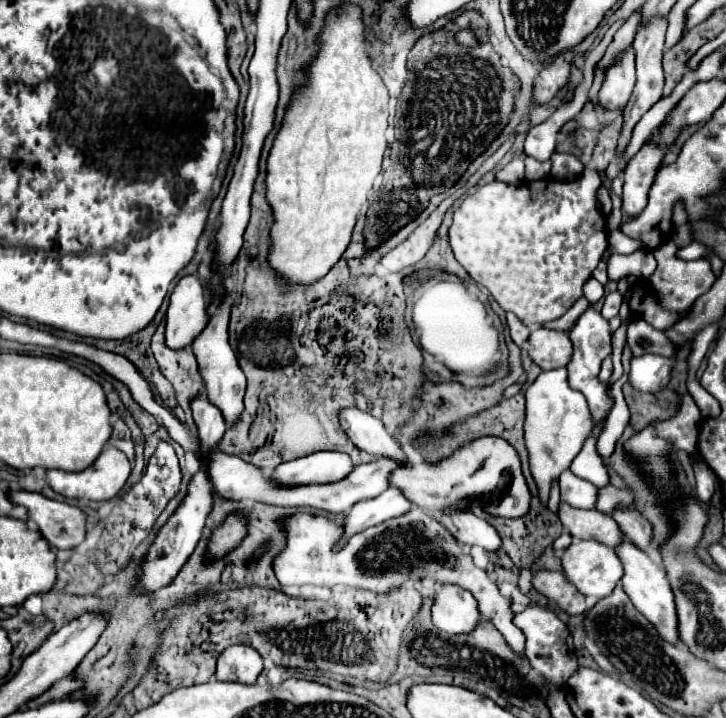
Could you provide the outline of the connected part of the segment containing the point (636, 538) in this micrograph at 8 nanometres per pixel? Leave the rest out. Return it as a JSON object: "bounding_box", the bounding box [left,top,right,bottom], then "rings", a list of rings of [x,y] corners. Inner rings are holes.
{"bounding_box":[612,509,652,549],"rings":[[[616,509],[616,513],[612,513],[614,521],[620,525],[620,529],[624,529],[624,535],[638,545],[640,549],[646,549],[652,541],[652,527],[650,523],[636,513],[634,509]]]}

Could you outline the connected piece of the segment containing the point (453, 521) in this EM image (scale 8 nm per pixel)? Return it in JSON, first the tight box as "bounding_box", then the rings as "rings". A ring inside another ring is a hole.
{"bounding_box":[444,511,502,551],"rings":[[[468,511],[446,513],[444,523],[446,523],[448,531],[464,545],[480,545],[486,551],[500,549],[502,541],[500,541],[500,535],[496,533],[496,529],[474,513],[468,513]]]}

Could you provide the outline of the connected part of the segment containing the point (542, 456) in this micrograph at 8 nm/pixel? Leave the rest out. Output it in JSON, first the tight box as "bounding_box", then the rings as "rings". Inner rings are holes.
{"bounding_box":[526,369,592,503],"rings":[[[554,369],[542,371],[536,381],[526,389],[526,447],[530,453],[530,471],[538,483],[540,501],[548,503],[548,491],[552,479],[570,467],[580,453],[584,441],[592,433],[592,415],[584,395],[568,385],[568,371]]]}

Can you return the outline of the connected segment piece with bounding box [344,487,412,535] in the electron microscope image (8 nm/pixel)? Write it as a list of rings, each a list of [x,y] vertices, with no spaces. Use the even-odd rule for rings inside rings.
[[[390,487],[388,491],[384,491],[380,497],[368,499],[368,501],[360,501],[358,505],[354,505],[350,509],[350,513],[344,519],[346,525],[346,533],[354,535],[362,529],[380,525],[388,519],[394,517],[402,517],[410,511],[412,503],[404,497],[404,493],[396,487]]]

